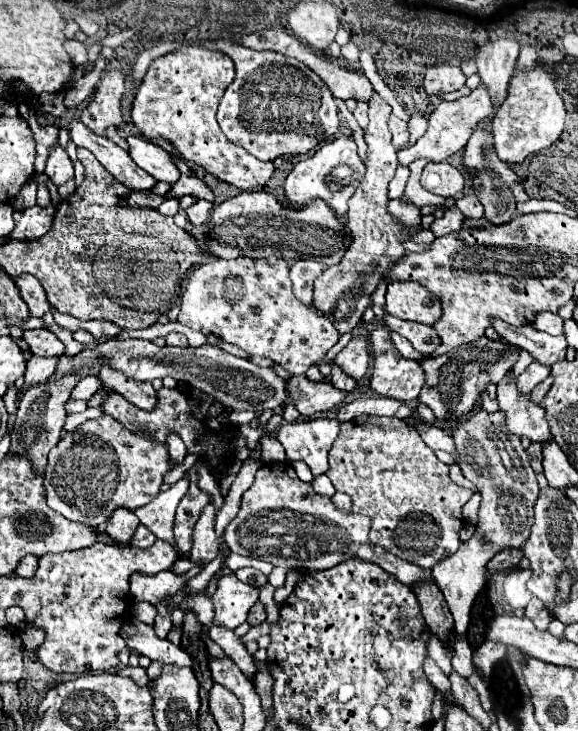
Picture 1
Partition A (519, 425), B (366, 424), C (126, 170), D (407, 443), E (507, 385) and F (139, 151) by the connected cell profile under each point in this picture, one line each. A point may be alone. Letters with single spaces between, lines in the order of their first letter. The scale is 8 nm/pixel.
A E
B D
C
F

